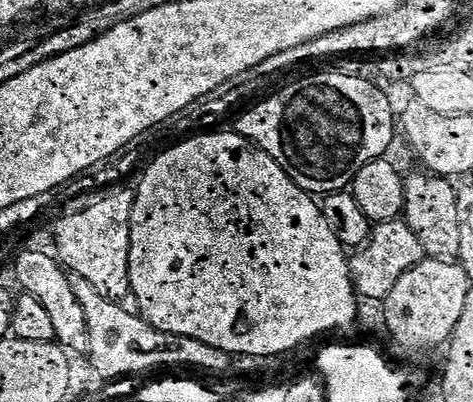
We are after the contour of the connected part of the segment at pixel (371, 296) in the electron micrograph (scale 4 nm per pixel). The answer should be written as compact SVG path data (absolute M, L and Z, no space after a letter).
M406 219L385 220L376 223L371 230L371 238L350 257L351 281L355 284L356 293L367 300L382 302L401 282L401 278L413 266L417 266L425 258L421 238L407 225Z

